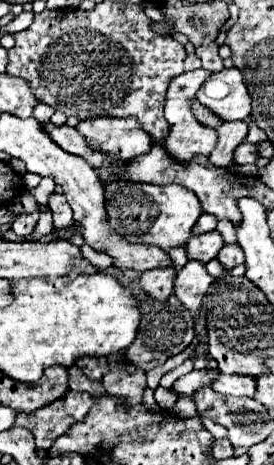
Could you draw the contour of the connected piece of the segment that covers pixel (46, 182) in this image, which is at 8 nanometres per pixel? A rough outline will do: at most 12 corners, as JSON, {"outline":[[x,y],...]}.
{"outline":[[43,177],[41,183],[29,193],[39,205],[47,205],[47,199],[55,187],[53,177]]}

